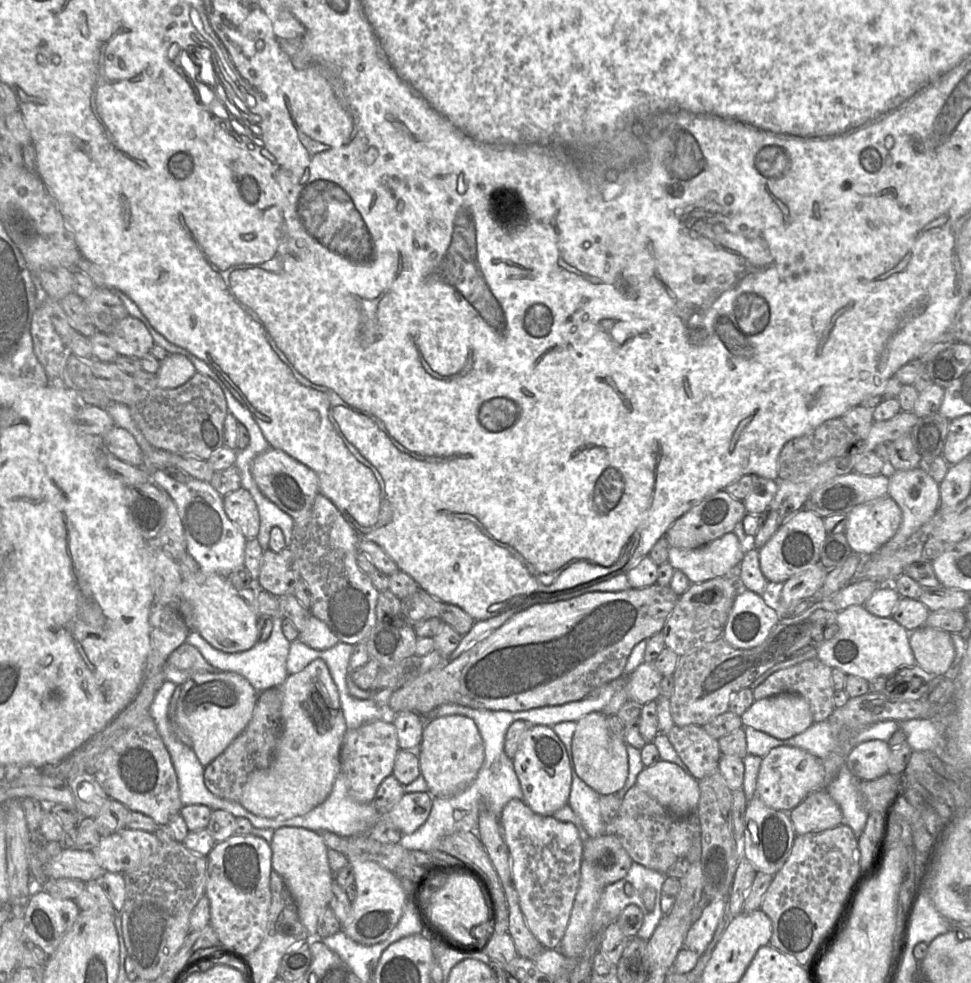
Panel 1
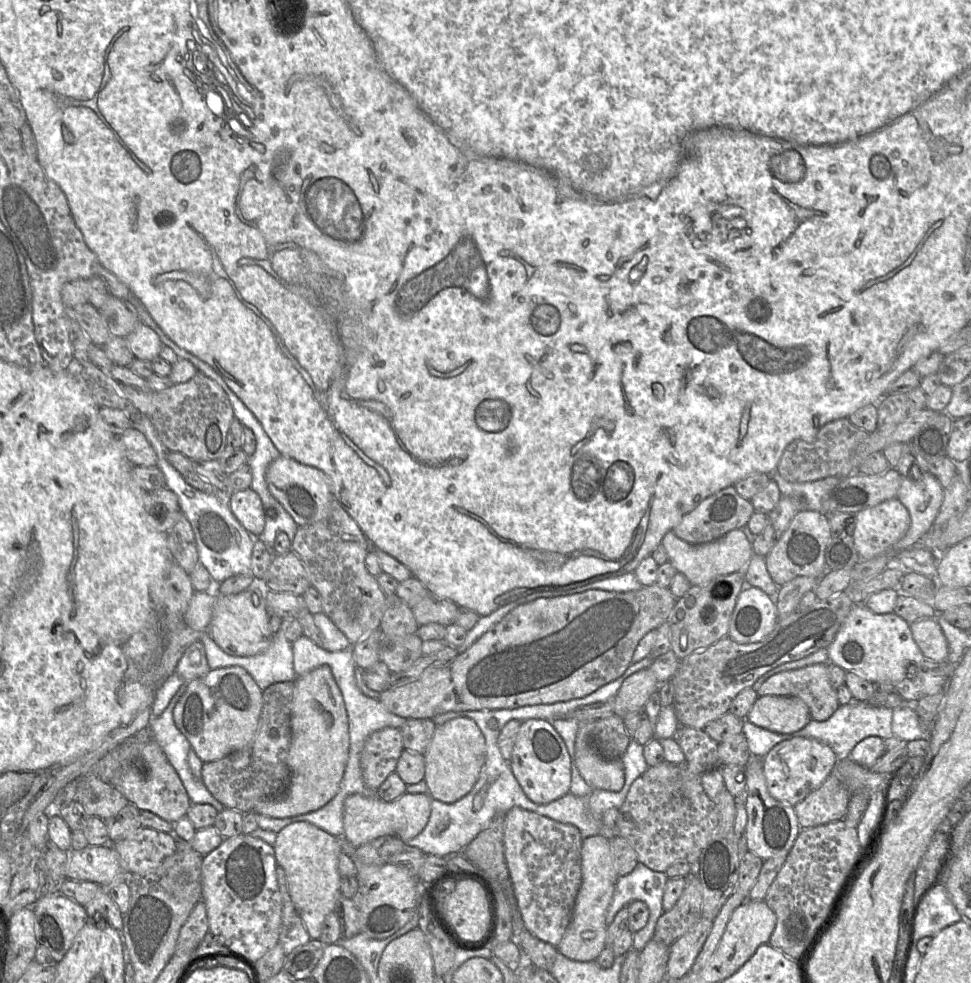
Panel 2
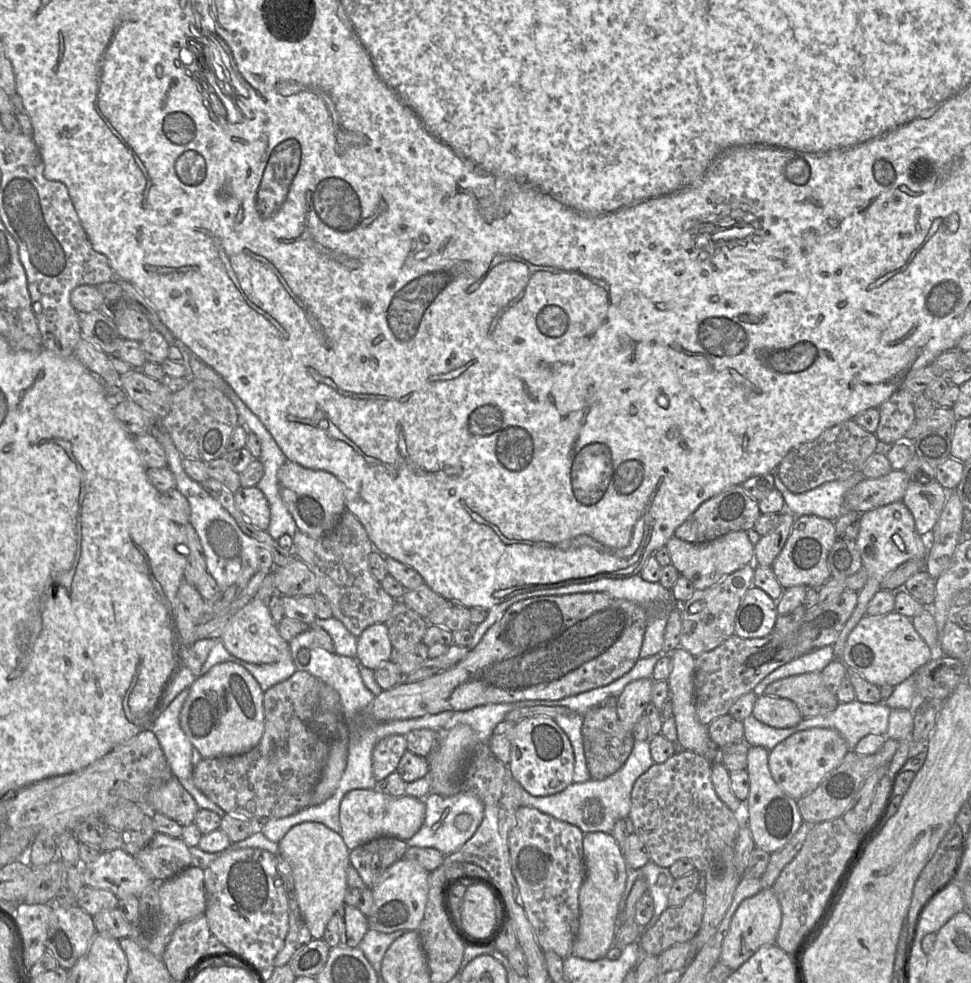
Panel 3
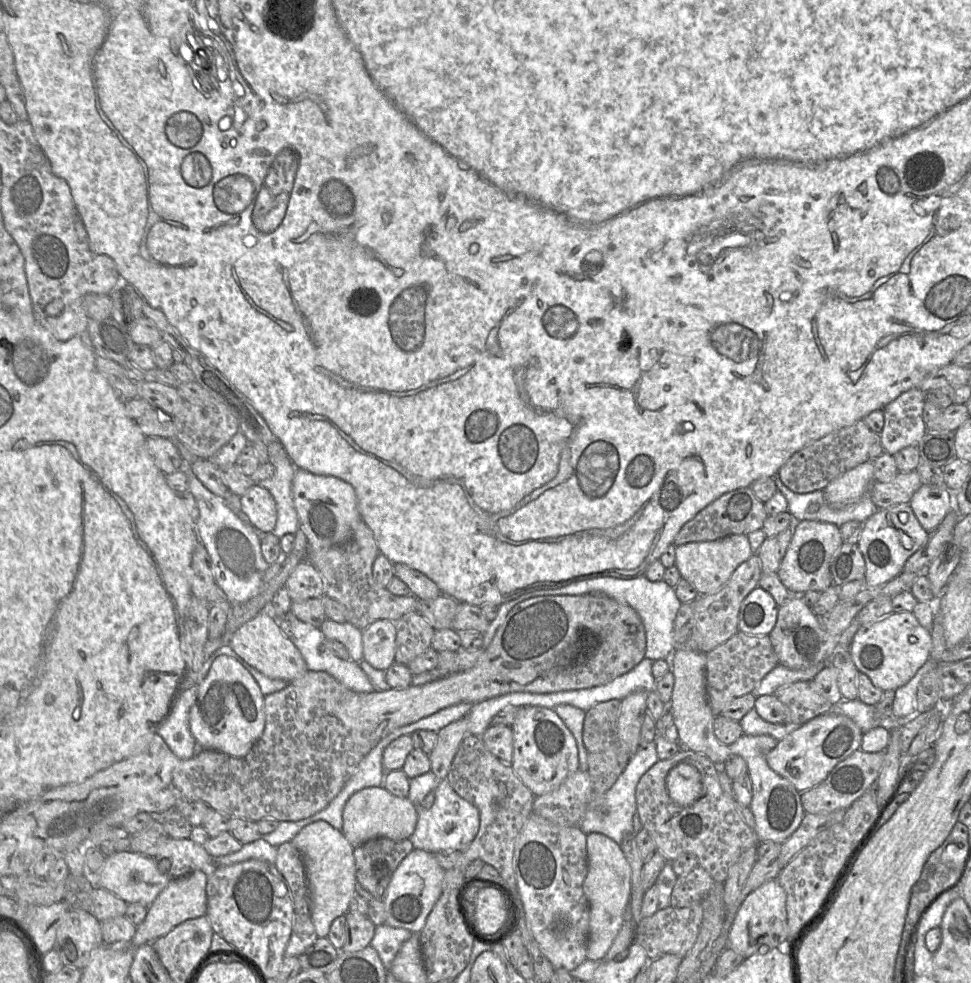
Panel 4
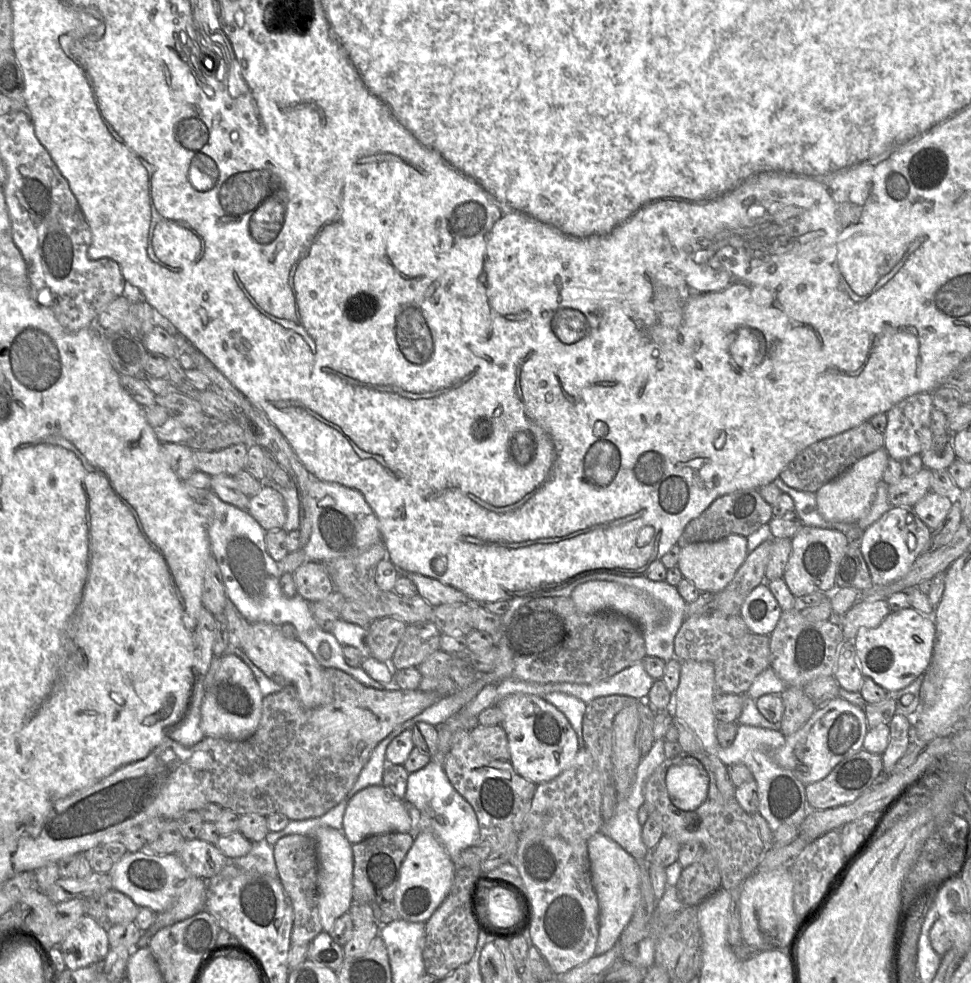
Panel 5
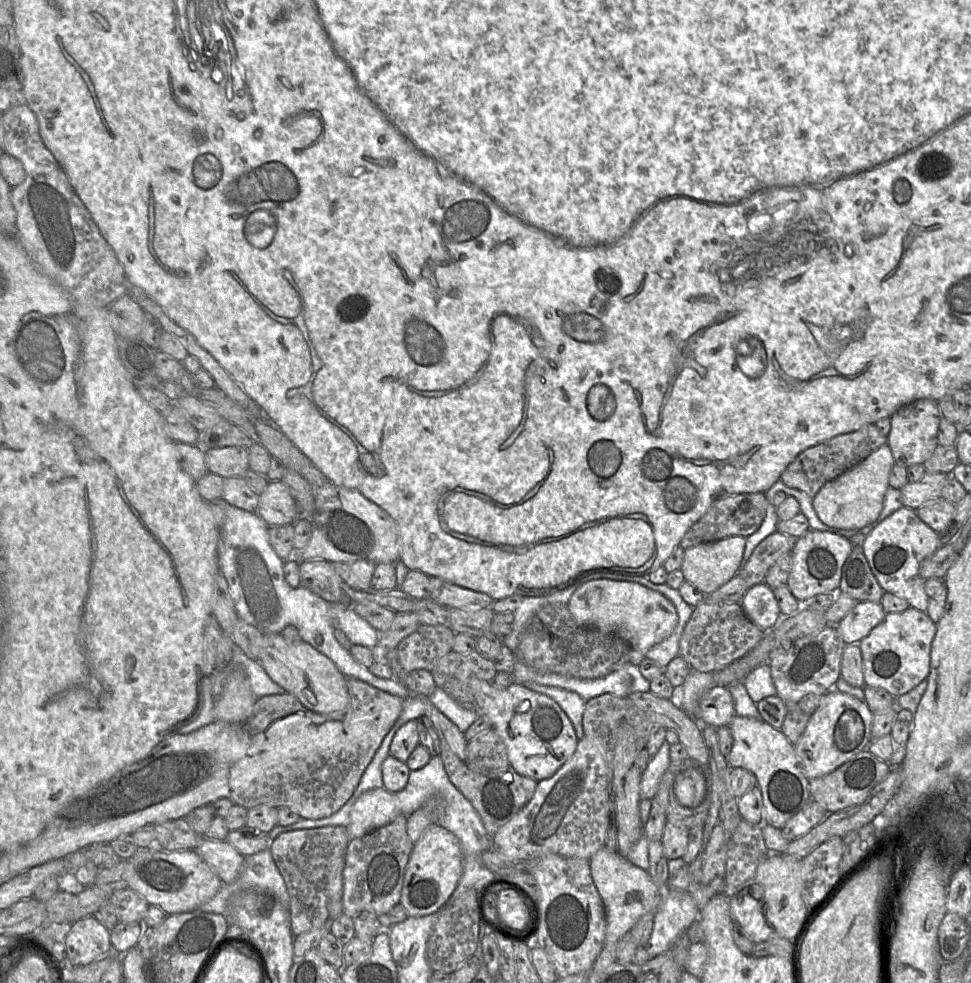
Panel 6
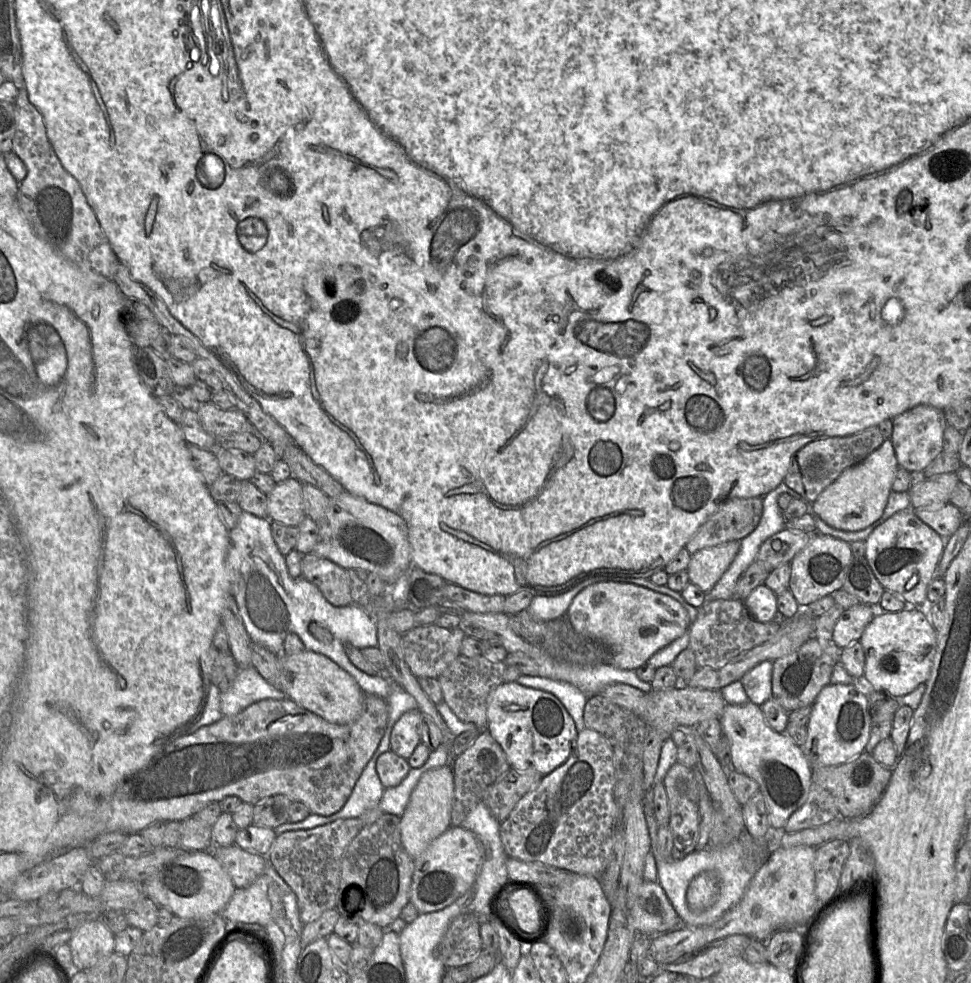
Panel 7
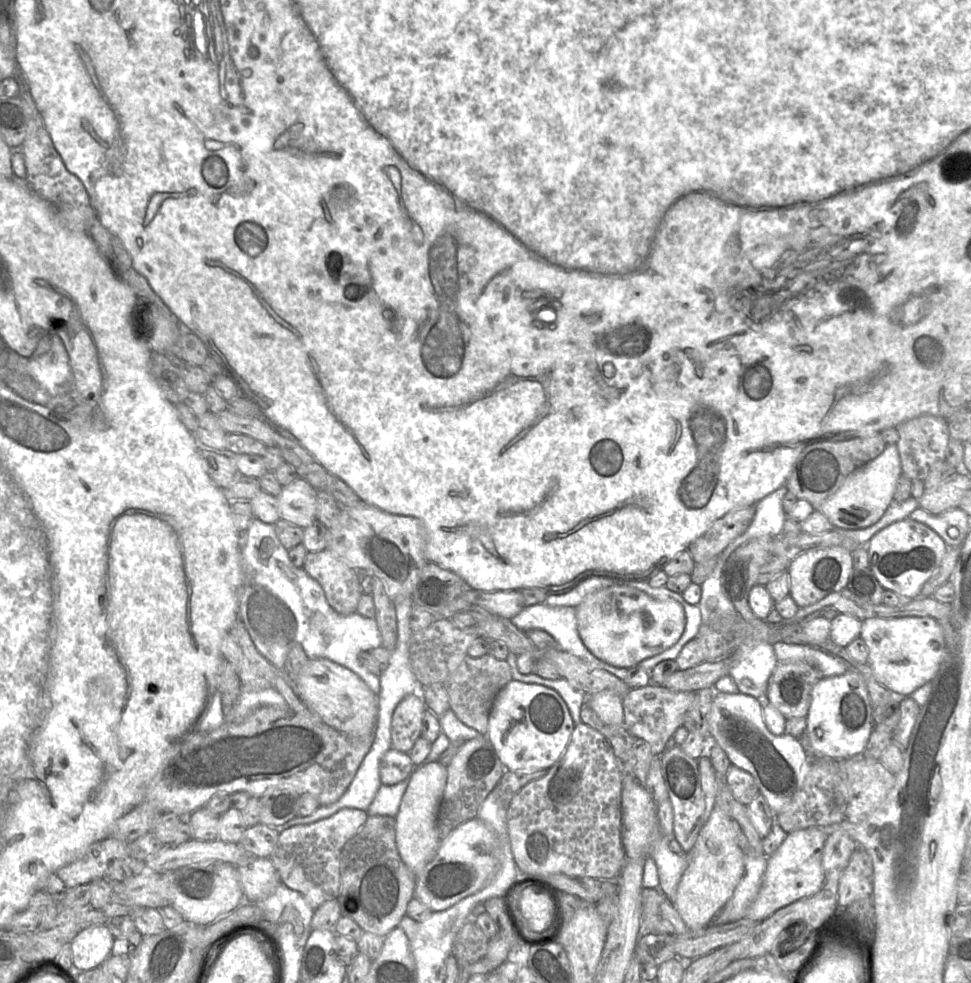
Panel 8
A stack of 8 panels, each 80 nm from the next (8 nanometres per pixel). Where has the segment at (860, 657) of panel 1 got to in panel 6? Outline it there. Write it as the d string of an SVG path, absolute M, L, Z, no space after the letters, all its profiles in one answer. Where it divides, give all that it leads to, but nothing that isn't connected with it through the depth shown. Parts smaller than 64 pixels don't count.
M912 606L901 612L886 613L884 620L859 642L865 685L884 688L894 697L913 689L928 677L936 631L937 624L928 613Z

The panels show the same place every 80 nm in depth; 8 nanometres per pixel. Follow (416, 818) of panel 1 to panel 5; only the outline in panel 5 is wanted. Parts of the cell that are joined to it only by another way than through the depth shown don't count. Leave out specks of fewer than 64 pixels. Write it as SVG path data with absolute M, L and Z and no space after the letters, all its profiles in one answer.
M371 785L357 792L346 806L343 816L343 833L351 844L368 836L388 832L409 832L412 819L408 805L381 785Z

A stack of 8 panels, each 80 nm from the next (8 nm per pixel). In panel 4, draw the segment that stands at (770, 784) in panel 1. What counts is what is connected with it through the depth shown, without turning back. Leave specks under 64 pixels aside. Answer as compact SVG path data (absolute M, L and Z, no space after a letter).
M827 712L807 721L780 740L766 755L766 759L772 770L803 793L823 782L839 762L860 749L863 735L862 730L849 717Z

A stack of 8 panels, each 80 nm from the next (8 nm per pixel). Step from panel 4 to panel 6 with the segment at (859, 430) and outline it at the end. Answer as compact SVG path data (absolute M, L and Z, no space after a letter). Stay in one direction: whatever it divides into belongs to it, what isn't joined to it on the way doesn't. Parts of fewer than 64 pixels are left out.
M866 424L856 431L837 435L806 448L786 467L780 480L787 487L800 490L813 498L824 484L860 463L885 443L887 443L887 437L878 430L876 425Z

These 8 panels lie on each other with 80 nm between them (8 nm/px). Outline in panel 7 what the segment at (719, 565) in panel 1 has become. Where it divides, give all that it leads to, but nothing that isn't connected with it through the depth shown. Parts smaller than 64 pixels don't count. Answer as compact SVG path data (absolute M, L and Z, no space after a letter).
M740 540L703 548L693 554L686 569L689 581L709 592L730 567L740 548Z

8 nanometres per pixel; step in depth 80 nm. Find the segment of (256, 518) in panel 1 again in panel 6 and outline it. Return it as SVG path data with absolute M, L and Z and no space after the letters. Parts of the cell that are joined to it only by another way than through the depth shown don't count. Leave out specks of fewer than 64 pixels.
M283 481L269 482L255 512L269 527L292 524L298 518L296 500Z

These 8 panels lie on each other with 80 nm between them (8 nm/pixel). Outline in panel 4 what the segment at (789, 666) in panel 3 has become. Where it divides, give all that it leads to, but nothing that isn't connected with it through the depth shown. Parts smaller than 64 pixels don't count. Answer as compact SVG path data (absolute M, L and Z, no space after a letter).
M778 665L764 676L752 693L755 697L766 694L772 695L779 687L785 684L813 680L824 666L814 665L806 669L791 669L783 665Z

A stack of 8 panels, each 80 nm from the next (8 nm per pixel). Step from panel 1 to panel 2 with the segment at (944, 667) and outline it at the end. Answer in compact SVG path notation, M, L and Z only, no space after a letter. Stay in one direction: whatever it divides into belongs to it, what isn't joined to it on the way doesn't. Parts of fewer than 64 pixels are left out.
M924 618L910 624L912 636L926 659L945 662L948 657L947 639L934 618Z

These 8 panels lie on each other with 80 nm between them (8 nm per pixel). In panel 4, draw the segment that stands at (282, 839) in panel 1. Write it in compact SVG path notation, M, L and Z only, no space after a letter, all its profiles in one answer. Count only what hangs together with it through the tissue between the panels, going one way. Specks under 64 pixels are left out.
M325 821L305 826L290 842L300 852L304 863L310 914L316 934L319 938L327 937L333 920L348 912L349 903L356 893L353 847L341 831Z

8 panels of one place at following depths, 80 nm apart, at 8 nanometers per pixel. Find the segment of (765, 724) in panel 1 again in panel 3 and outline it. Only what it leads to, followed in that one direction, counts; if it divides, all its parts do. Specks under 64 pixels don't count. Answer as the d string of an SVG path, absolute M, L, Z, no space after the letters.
M767 694L757 696L752 715L760 722L774 728L794 727L804 719L793 701Z

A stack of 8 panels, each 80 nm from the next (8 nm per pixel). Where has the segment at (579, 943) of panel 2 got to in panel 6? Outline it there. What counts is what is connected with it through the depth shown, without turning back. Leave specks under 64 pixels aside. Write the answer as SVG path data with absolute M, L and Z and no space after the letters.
M606 847L590 858L590 868L606 913L605 944L618 943L644 914L656 912L661 902L661 890L652 881L648 871L635 866L628 858Z

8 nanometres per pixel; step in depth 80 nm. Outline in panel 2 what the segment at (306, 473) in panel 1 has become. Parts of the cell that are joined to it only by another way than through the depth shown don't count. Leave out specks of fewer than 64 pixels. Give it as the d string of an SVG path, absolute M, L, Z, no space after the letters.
M283 454L270 463L265 479L270 493L298 526L312 524L323 519L328 513L331 501L336 499L331 480L326 473Z

